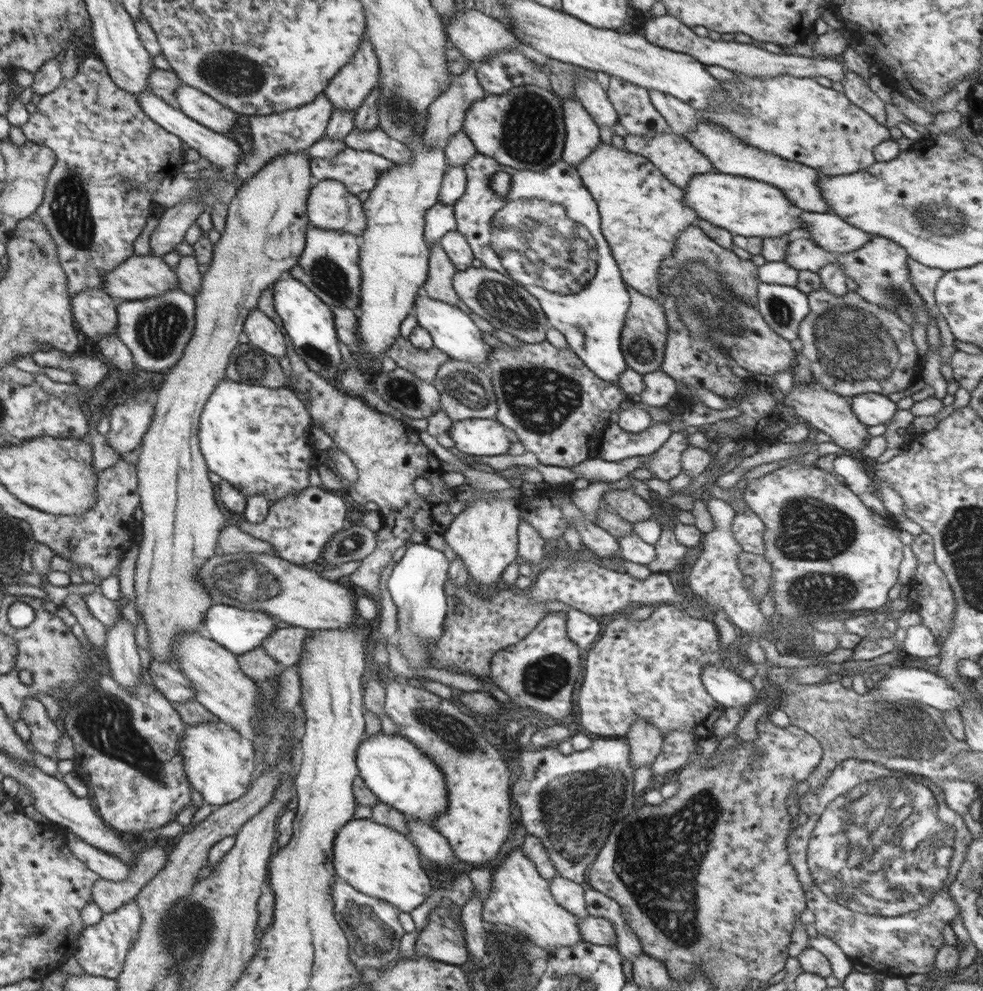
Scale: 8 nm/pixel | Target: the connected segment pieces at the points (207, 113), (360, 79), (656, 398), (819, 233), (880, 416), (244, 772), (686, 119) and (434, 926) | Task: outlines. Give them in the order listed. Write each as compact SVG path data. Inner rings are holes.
M186 84L177 89L175 101L186 116L218 134L227 135L239 122L240 115L234 109Z
M364 40L362 48L342 66L323 94L335 110L355 113L379 86L379 68L374 46Z
M661 368L643 375L644 392L638 395L638 400L648 406L666 405L676 394L678 386L672 376L668 376Z
M803 211L798 217L807 226L811 235L810 239L822 249L832 253L852 252L862 248L873 238L872 234L842 220L834 213Z
M876 393L860 394L848 400L856 417L868 427L890 423L898 410L895 402Z
M198 724L184 730L180 738L180 753L186 752L186 768L190 768L190 784L200 792L203 800L215 808L234 802L247 792L254 772L252 738L234 730L228 724Z
M650 91L651 104L664 117L672 130L672 134L686 136L696 130L700 115L698 110L682 102L674 96L662 92Z
M442 898L441 906L430 912L427 926L420 931L416 942L417 958L427 957L445 964L462 966L467 963L468 951L457 923L451 918L450 900Z

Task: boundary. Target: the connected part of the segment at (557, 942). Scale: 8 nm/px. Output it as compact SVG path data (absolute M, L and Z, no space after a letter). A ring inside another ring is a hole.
M521 847L507 850L507 855L492 874L492 888L482 906L484 921L519 932L530 944L546 949L549 956L561 947L574 947L584 942L579 930L581 919L556 902L550 891L550 883L542 878Z

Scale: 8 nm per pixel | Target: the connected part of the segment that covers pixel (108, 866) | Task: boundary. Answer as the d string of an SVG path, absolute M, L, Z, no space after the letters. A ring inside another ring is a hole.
M71 831L68 834L68 844L72 854L85 861L90 869L99 874L100 879L120 882L120 880L128 878L130 867L124 864L120 858L116 858L114 854L94 848L92 844L84 842Z

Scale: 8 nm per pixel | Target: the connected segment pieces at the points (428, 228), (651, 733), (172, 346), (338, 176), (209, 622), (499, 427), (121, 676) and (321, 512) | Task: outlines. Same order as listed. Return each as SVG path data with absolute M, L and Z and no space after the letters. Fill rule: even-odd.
M436 202L432 208L426 210L424 225L424 241L426 241L427 246L430 247L436 242L440 243L445 235L457 231L453 206Z
M645 721L632 724L624 736L630 746L630 766L636 769L652 764L660 754L664 736L654 724Z
M172 290L146 300L117 301L117 336L133 353L135 364L148 372L162 372L181 360L196 327L196 298L182 290Z
M348 146L334 158L310 158L310 170L314 181L336 180L354 195L370 192L378 174L394 168L394 163L384 156L368 150L356 150Z
M218 601L209 609L209 612L206 612L201 632L230 649L230 652L244 654L244 652L254 651L254 648L262 647L262 642L276 630L277 621L266 611L238 609L223 601Z
M470 419L452 422L449 436L458 451L474 457L506 455L511 439L504 425L492 419Z
M121 615L118 622L108 628L105 649L104 657L109 660L111 676L122 688L134 694L142 678L142 660L138 654L140 648L134 641L134 626L124 616Z
M308 487L306 491L289 495L278 503L270 506L269 514L260 524L250 524L242 516L231 516L230 524L240 527L250 536L269 542L276 551L276 556L292 564L306 565L318 562L323 556L326 545L336 539L346 524L347 507L345 500L334 496L325 488Z

